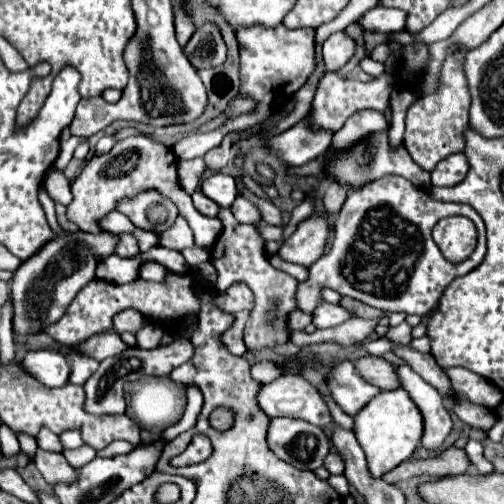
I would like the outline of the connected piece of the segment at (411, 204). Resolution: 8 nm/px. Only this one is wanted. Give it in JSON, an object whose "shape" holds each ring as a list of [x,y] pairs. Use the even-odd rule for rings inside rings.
{"shape":[[[384,176],[346,198],[336,218],[332,250],[314,262],[310,266],[308,280],[298,284],[296,306],[298,310],[310,314],[318,304],[322,304],[322,290],[332,288],[342,296],[356,298],[386,312],[426,316],[430,308],[438,304],[442,292],[454,282],[454,278],[472,272],[484,260],[484,254],[486,230],[476,210],[468,204],[438,202],[422,188],[416,188],[400,176]],[[446,216],[466,216],[478,230],[478,244],[474,252],[456,264],[448,262],[432,240],[432,228]]]}

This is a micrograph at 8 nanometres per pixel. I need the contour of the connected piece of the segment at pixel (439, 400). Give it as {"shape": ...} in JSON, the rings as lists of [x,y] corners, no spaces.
{"shape":[[[394,366],[394,372],[398,376],[400,388],[408,392],[408,396],[418,406],[424,418],[422,444],[430,450],[438,448],[452,430],[452,418],[446,410],[444,398],[434,386],[424,382],[410,366]]]}

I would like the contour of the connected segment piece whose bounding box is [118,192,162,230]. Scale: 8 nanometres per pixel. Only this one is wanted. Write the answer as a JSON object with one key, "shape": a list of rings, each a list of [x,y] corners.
{"shape":[[[144,192],[142,196],[138,196],[138,200],[128,200],[126,204],[118,204],[118,210],[122,214],[126,214],[138,228],[148,228],[148,208],[152,204],[162,204],[162,196],[158,196],[158,192]]]}

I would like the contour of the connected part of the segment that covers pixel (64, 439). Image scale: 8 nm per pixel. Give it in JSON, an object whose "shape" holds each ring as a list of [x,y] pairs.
{"shape":[[[66,430],[66,432],[62,432],[62,434],[60,434],[60,442],[62,442],[64,450],[84,446],[84,440],[82,440],[82,436],[80,436],[80,430]]]}

